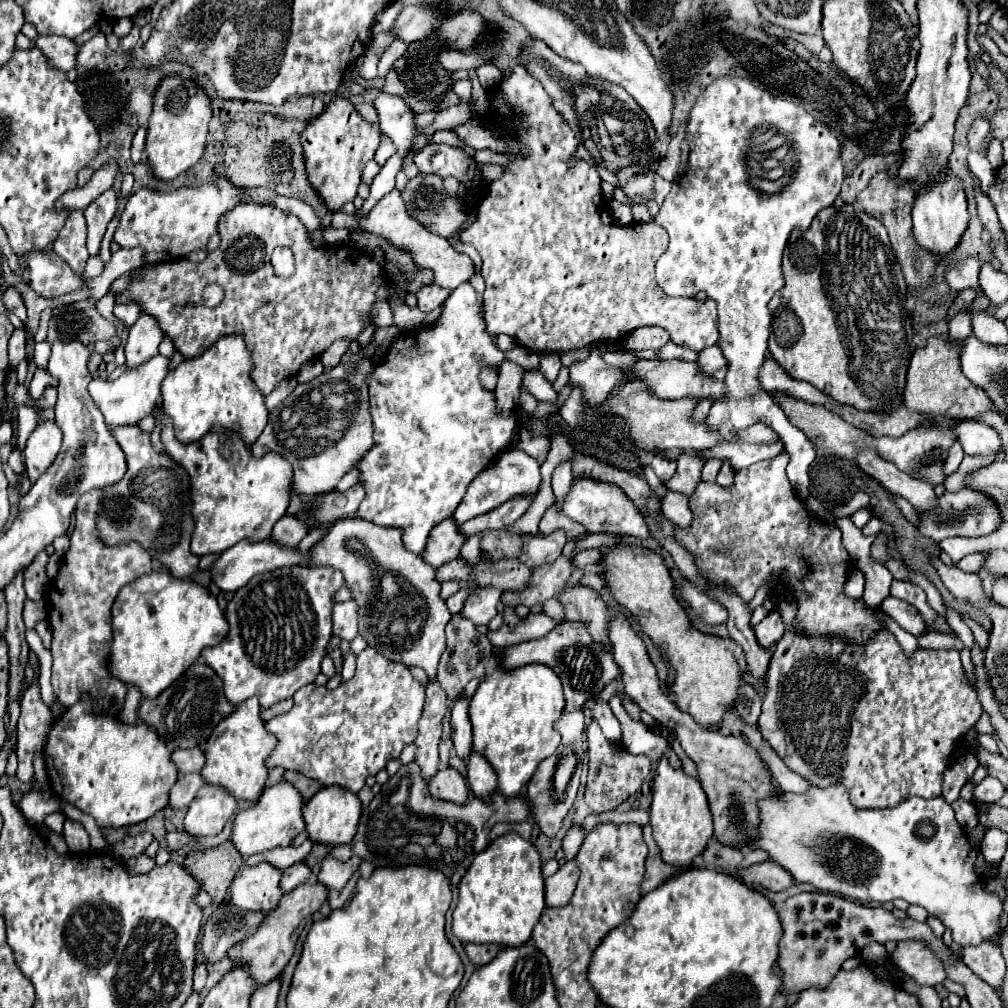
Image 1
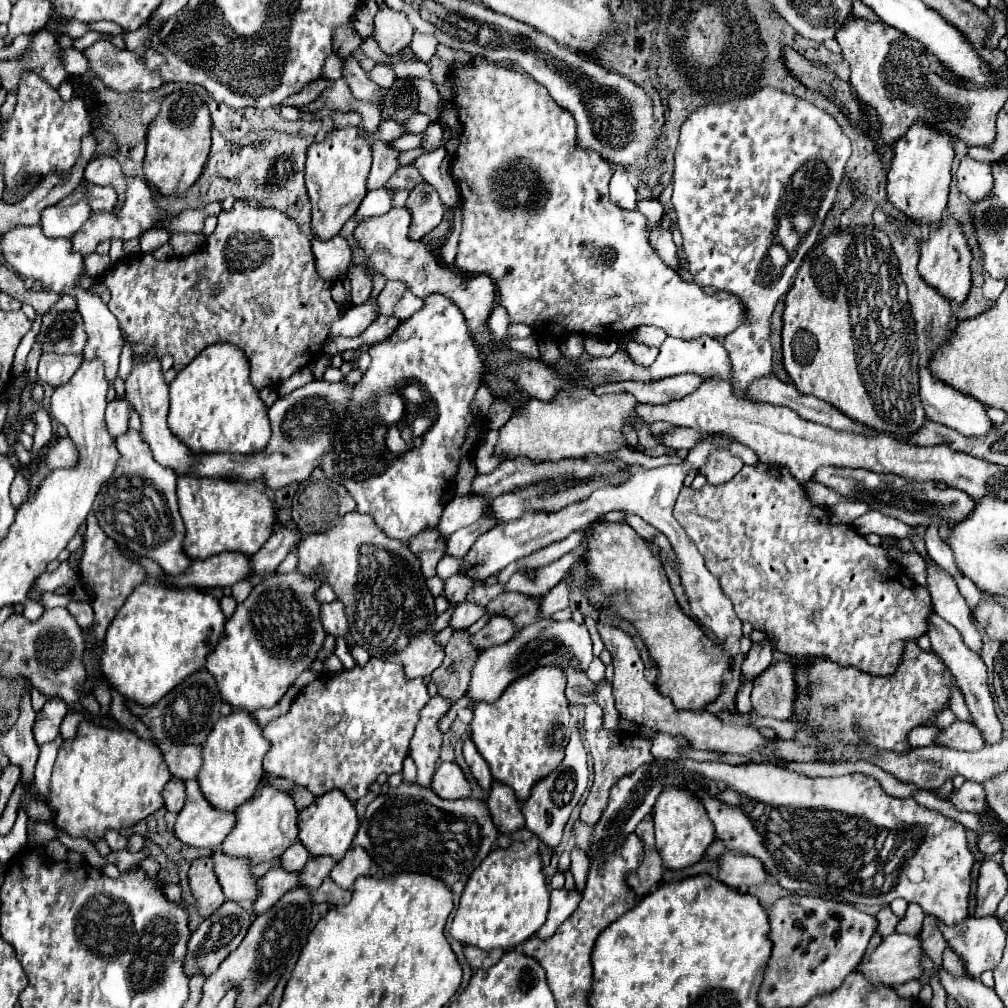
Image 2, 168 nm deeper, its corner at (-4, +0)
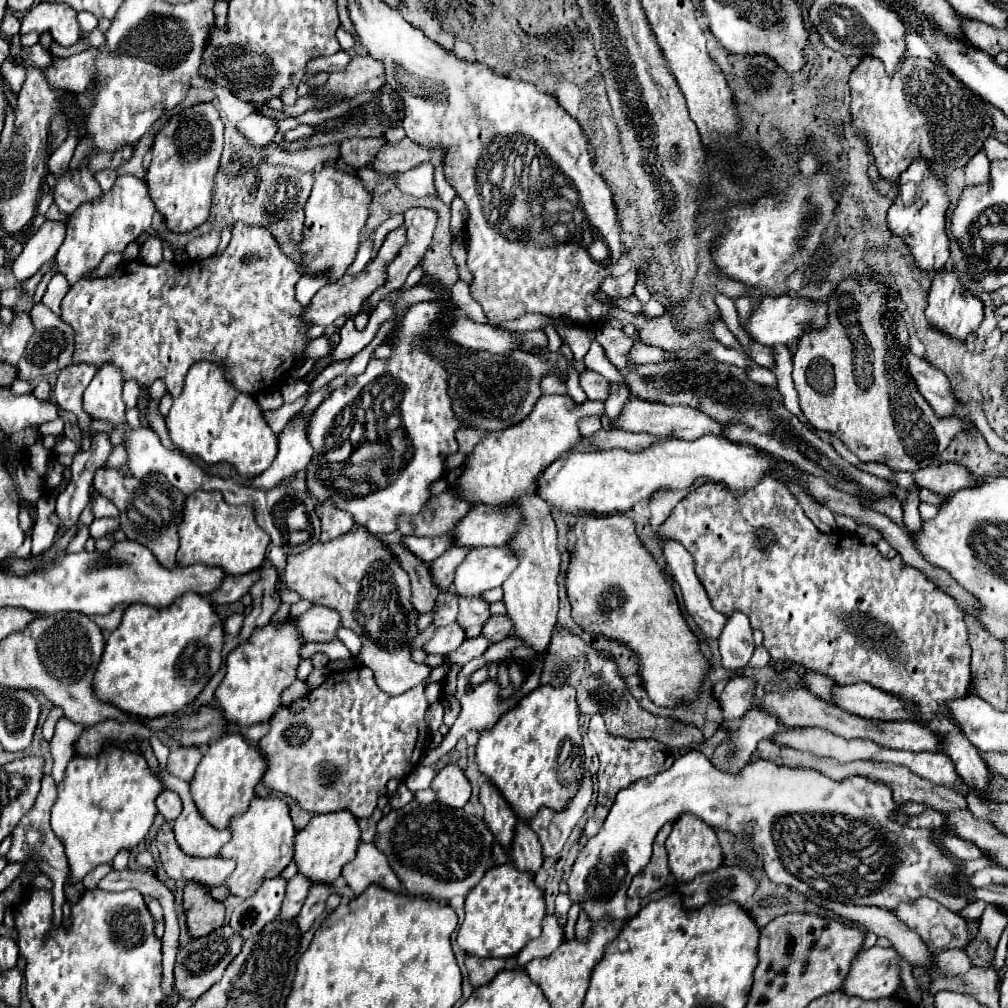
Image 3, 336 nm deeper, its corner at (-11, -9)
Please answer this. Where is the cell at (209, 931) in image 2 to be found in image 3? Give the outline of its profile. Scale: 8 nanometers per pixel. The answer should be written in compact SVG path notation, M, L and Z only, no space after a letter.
M229 925L215 929L213 933L189 941L185 947L179 949L177 953L177 963L175 963L175 989L181 999L199 999L211 985L215 985L227 965L239 955L243 945L243 937L235 933Z

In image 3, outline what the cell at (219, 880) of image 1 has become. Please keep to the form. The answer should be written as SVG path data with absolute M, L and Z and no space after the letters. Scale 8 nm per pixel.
M187 883L183 889L183 909L187 917L189 935L193 939L205 937L207 933L223 925L225 907L221 901L213 901L205 887L199 883Z

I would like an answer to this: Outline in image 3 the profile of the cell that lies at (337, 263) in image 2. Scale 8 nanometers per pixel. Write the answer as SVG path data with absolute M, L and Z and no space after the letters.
M303 275L295 287L297 301L301 305L307 305L315 291L319 291L327 283L327 275Z

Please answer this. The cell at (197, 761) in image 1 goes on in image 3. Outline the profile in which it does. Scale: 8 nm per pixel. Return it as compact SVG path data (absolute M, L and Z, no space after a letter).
M187 747L171 749L171 753L167 757L167 771L173 777L181 777L183 781L191 781L199 761L201 761L199 749L187 749Z

